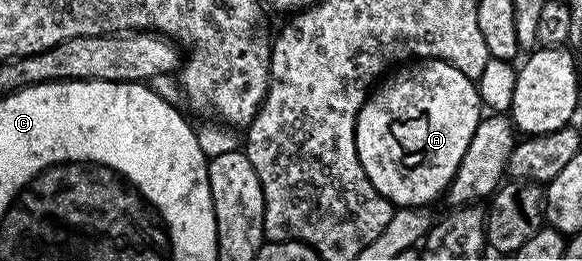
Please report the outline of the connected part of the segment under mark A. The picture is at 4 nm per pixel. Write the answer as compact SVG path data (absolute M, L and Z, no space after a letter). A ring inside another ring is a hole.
M441 59L416 61L411 65L401 66L396 73L393 79L385 78L369 94L358 113L358 161L362 161L362 169L376 192L389 203L397 208L428 207L439 195L441 198L447 192L458 165L462 165L466 145L470 145L470 137L474 137L474 129L482 118L480 92L473 80L467 79L465 75L458 73L458 69L454 69L454 65Z

